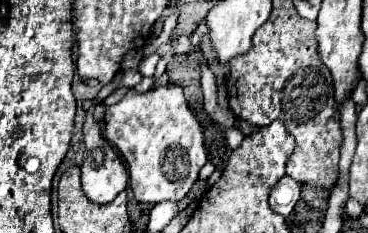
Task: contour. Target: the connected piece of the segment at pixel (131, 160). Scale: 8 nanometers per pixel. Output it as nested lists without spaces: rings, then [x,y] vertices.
[[[178,84],[154,86],[144,94],[128,90],[118,104],[106,108],[104,138],[124,156],[130,188],[136,200],[146,204],[164,200],[180,202],[190,192],[198,180],[200,168],[208,160],[204,130]]]

